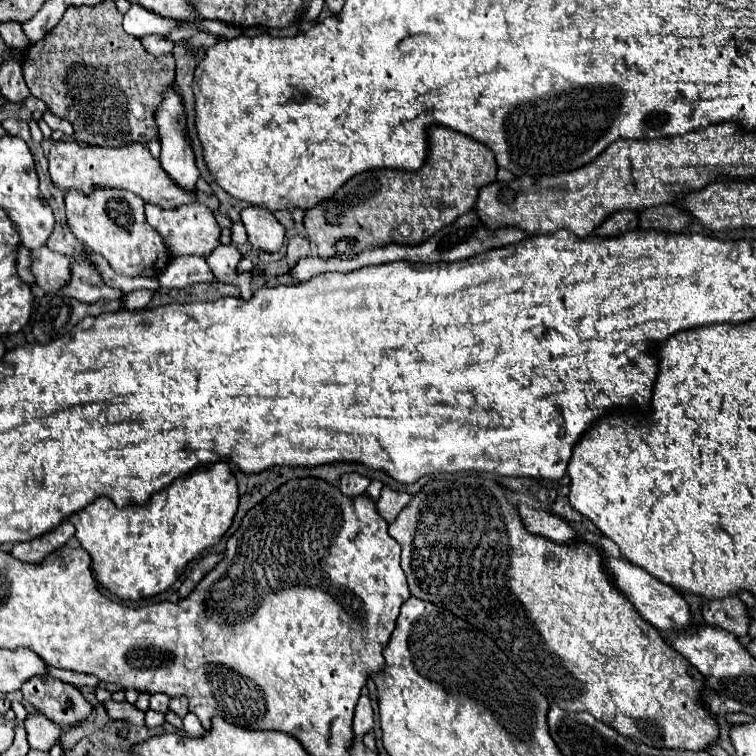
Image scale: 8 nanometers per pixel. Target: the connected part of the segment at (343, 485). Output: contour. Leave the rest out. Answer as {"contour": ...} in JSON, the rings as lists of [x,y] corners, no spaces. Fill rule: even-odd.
{"contour":[[[358,473],[342,475],[342,479],[338,481],[338,487],[340,487],[340,491],[342,491],[346,497],[356,497],[356,495],[364,493],[368,485],[370,485],[370,479],[362,477],[362,475],[358,475]]]}

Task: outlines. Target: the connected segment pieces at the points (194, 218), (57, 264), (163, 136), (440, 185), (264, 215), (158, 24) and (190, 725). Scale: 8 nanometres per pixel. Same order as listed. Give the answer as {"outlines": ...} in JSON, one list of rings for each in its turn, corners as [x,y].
{"outlines":[[[[200,203],[180,205],[176,209],[162,209],[156,205],[146,205],[144,215],[148,225],[164,239],[170,257],[180,255],[208,255],[220,245],[220,227],[214,219],[214,213]]],[[[40,247],[32,251],[32,273],[36,275],[36,285],[44,289],[48,295],[58,295],[60,289],[70,281],[70,259],[50,251],[48,247]]],[[[172,85],[172,89],[166,91],[164,101],[160,103],[158,111],[156,111],[156,123],[160,129],[160,143],[162,143],[162,155],[160,155],[160,165],[166,171],[166,175],[182,189],[186,191],[196,191],[196,181],[200,177],[196,163],[194,163],[194,151],[188,145],[188,141],[184,139],[184,127],[186,127],[186,109],[182,103],[180,93],[176,91],[176,85]]],[[[434,125],[428,129],[428,157],[420,171],[414,173],[402,169],[372,169],[352,177],[346,185],[338,189],[338,193],[332,199],[322,201],[314,209],[306,211],[306,237],[310,239],[310,243],[316,245],[316,253],[320,257],[338,255],[344,259],[350,259],[364,249],[384,247],[390,243],[418,245],[450,221],[456,221],[456,217],[472,211],[478,189],[482,185],[496,181],[496,169],[498,165],[492,157],[492,151],[484,143],[470,139],[468,135],[462,135],[444,125]]],[[[246,207],[242,211],[242,223],[248,231],[248,241],[252,243],[252,247],[270,253],[282,247],[284,227],[268,209]]],[[[138,5],[130,7],[128,13],[124,15],[124,23],[122,23],[124,31],[128,35],[134,35],[138,39],[146,37],[146,35],[166,35],[172,29],[176,29],[176,21],[168,21],[160,15],[154,15],[150,11],[140,9]]],[[[188,713],[184,719],[182,719],[182,729],[184,729],[184,733],[186,735],[190,735],[190,737],[202,737],[204,735],[204,729],[200,727],[200,721],[198,721],[198,717],[194,717],[192,713]]]]}

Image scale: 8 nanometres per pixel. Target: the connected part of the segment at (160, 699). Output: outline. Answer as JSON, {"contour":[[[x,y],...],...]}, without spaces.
{"contour":[[[154,693],[154,695],[150,697],[150,709],[152,709],[152,711],[166,713],[166,711],[168,711],[168,703],[170,703],[170,697],[164,695],[164,693]]]}

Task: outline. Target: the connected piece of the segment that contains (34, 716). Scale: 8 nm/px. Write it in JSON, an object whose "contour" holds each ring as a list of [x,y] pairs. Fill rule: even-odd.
{"contour":[[[30,713],[26,719],[26,733],[28,733],[30,749],[50,751],[50,747],[58,741],[62,731],[60,725],[54,725],[42,713]]]}

